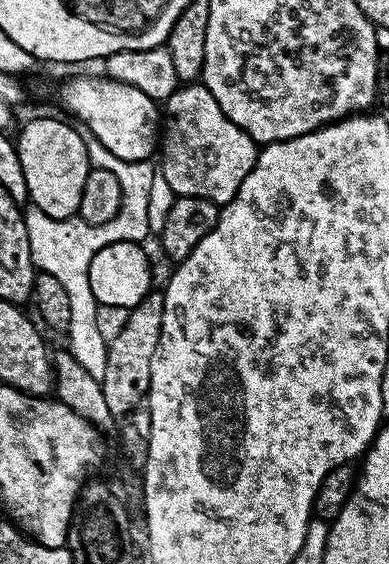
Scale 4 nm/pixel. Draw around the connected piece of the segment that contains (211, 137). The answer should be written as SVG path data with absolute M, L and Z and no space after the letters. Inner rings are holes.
M203 84L181 85L169 98L163 99L158 172L166 176L173 195L227 204L236 198L242 180L256 167L257 153L257 142L229 120Z

